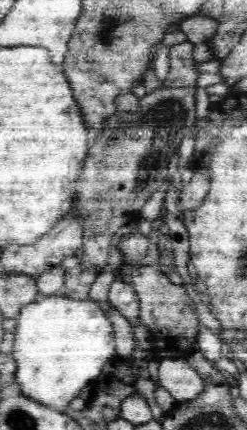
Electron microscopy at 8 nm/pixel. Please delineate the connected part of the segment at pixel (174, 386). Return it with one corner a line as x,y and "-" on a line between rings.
186,358
159,359
158,382
176,401
194,400
204,391
204,377

